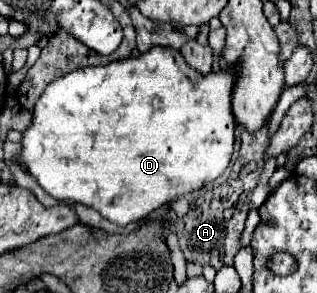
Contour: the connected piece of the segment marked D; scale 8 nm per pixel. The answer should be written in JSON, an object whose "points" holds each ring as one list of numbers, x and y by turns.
{"points":[[150,49,144,55,120,59,120,61,102,65,102,67,76,69,76,71,52,81,44,89,42,97,38,99,38,103,34,107,32,127,24,131,20,161,36,177,36,181,42,185,42,189,46,193,50,193,54,199,88,205,88,207,100,211,106,219,110,219,116,225,128,225,128,223,146,219,152,211,166,205,168,201,174,201,174,199,178,199,186,193,192,193,192,191,200,189,202,185,214,181,228,167,232,151,234,151,234,129,236,129,236,121,234,121,234,113,232,113,234,83,236,83,236,69,234,67,220,69,218,73,210,71,208,75,202,75,202,73,192,71,192,67,184,61,182,53,176,53,176,49]]}

